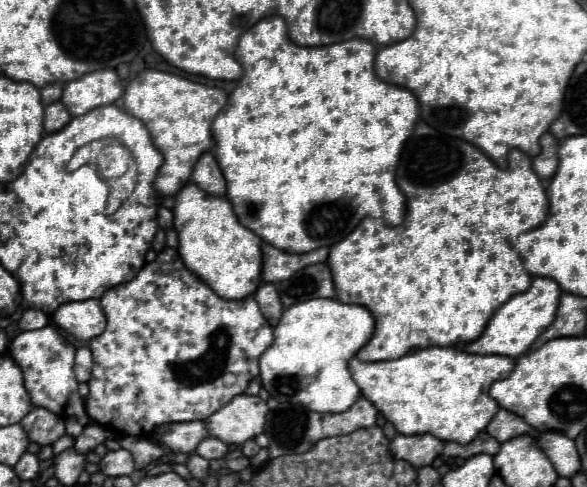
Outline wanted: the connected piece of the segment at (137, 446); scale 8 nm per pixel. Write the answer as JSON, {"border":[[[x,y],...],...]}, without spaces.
{"border":[[[126,436],[120,440],[120,446],[130,450],[134,454],[134,460],[136,460],[136,468],[142,470],[146,468],[148,464],[152,464],[154,460],[166,456],[166,448],[146,440],[146,438],[136,438],[136,436]]]}

